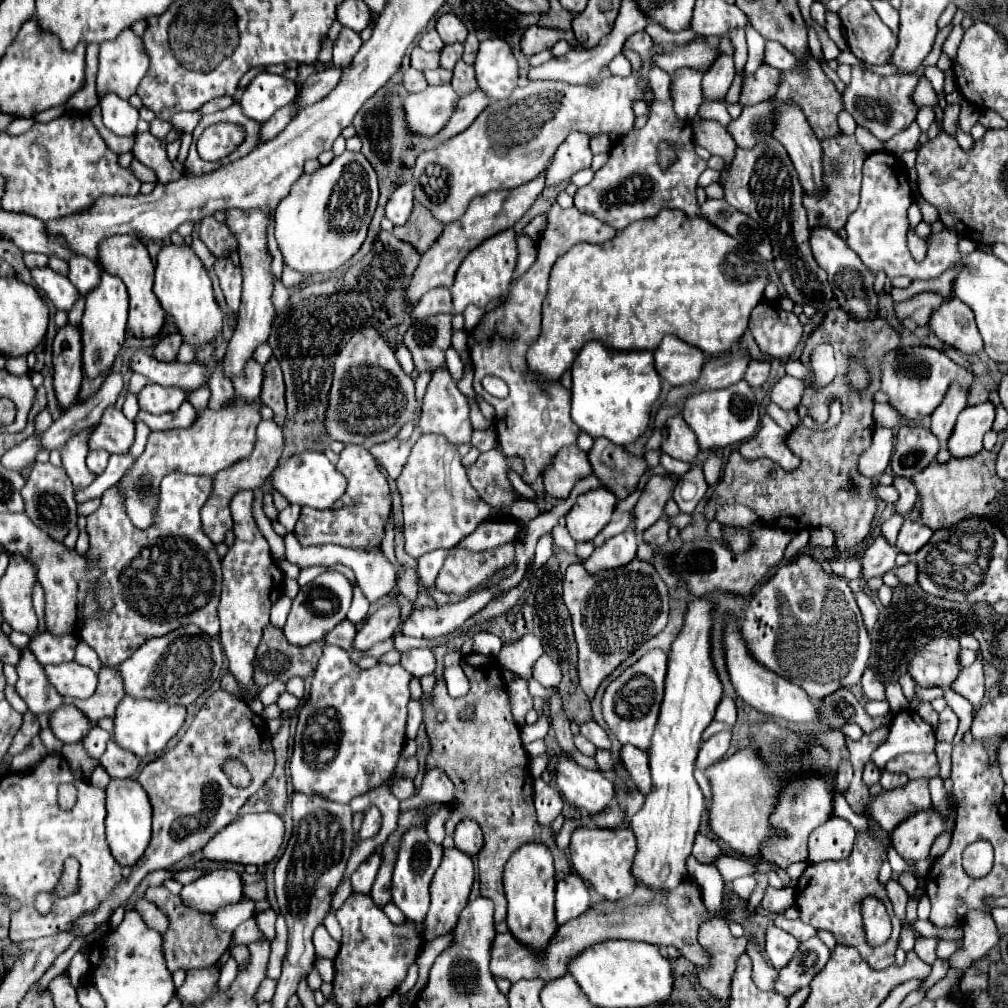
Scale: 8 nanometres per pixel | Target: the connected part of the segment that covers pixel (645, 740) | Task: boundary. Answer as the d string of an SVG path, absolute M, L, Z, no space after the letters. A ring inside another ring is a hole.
M656 648L644 654L634 666L626 668L624 674L606 688L604 698L602 698L604 720L622 744L634 744L642 750L650 748L650 740L652 740L662 698L664 698L666 668L668 668L668 654Z

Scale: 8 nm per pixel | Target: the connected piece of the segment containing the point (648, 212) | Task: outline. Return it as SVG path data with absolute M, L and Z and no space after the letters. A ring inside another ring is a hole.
M654 102L646 126L642 130L630 132L628 136L622 136L614 144L606 166L594 174L594 180L588 186L578 188L574 206L584 214L596 216L616 230L624 230L628 224L654 216L664 208L678 208L688 216L696 216L696 182L698 176L706 170L706 162L694 152L692 136L692 124L680 120L674 114L672 104L666 106L664 102ZM662 142L670 144L670 148L676 150L676 158L666 170L660 168L658 162L658 144Z

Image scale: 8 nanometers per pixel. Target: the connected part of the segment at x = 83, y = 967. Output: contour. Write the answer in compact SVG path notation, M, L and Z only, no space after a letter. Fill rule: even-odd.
M80 950L72 962L70 962L70 968L68 968L68 974L70 974L70 982L74 988L78 988L82 984L82 978L84 974L88 972L88 958L86 958L86 950Z

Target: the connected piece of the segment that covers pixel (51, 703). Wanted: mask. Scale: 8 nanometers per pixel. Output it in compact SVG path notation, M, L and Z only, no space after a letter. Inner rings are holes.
M28 648L22 652L16 672L16 692L26 702L32 714L52 714L58 706L62 706L62 696L54 690L54 686L50 686L42 670L42 664L38 664L38 660L32 656Z

